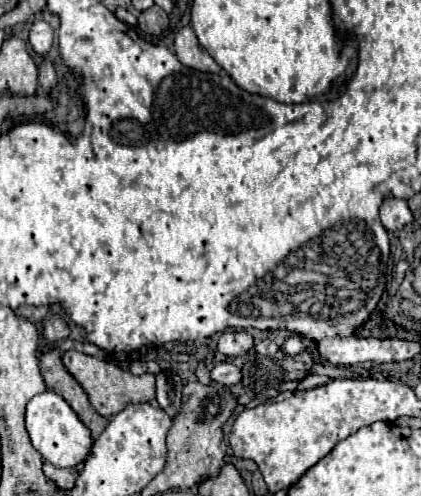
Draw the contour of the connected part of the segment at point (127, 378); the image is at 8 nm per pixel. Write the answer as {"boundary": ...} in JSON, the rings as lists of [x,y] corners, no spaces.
{"boundary":[[[71,349],[71,351],[63,353],[63,365],[83,385],[95,411],[105,415],[105,417],[117,415],[129,403],[147,403],[147,401],[155,399],[155,377],[151,373],[135,377],[129,371],[121,369],[115,359],[105,361],[105,359],[97,359],[97,357],[91,357],[91,355],[85,355],[81,351]]]}

